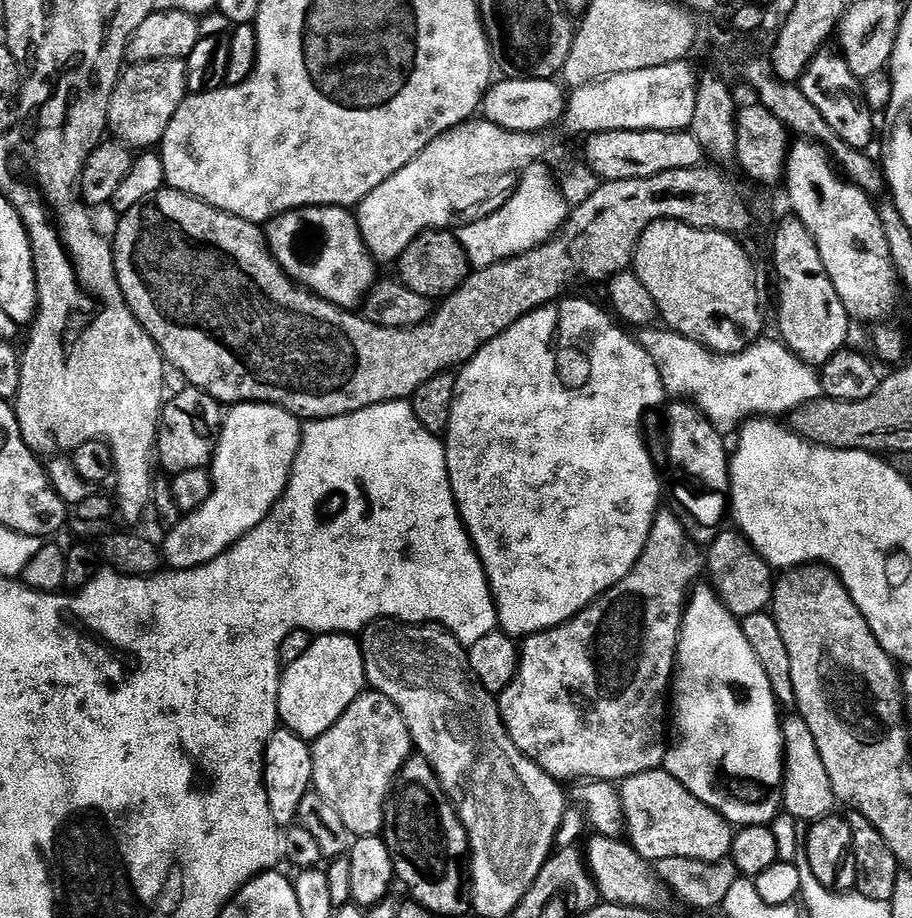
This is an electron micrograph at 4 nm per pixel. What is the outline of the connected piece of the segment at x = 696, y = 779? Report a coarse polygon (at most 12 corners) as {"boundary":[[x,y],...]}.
{"boundary":[[707,583],[680,619],[665,772],[771,825],[772,683]]}

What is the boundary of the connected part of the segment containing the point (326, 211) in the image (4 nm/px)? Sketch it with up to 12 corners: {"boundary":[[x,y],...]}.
{"boundary":[[291,208],[266,247],[301,289],[355,309],[378,282],[356,217]]}

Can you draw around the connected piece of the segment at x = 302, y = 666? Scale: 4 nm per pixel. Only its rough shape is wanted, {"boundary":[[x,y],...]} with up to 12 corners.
{"boundary":[[320,634],[280,677],[280,724],[317,740],[365,691],[352,634]]}

